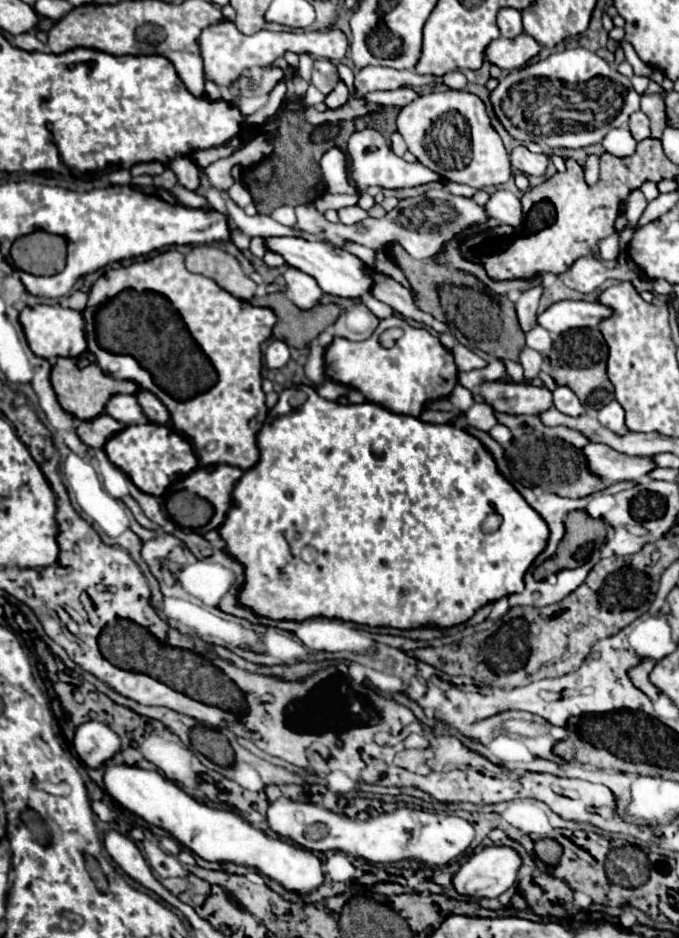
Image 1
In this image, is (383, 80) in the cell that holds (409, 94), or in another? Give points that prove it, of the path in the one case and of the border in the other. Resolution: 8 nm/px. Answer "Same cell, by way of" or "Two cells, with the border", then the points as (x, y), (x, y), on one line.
Two cells, with the border (357, 92), (359, 92), (360, 94), (365, 94), (373, 91), (389, 92), (395, 91), (395, 89), (400, 89), (401, 87), (410, 87), (417, 90)

